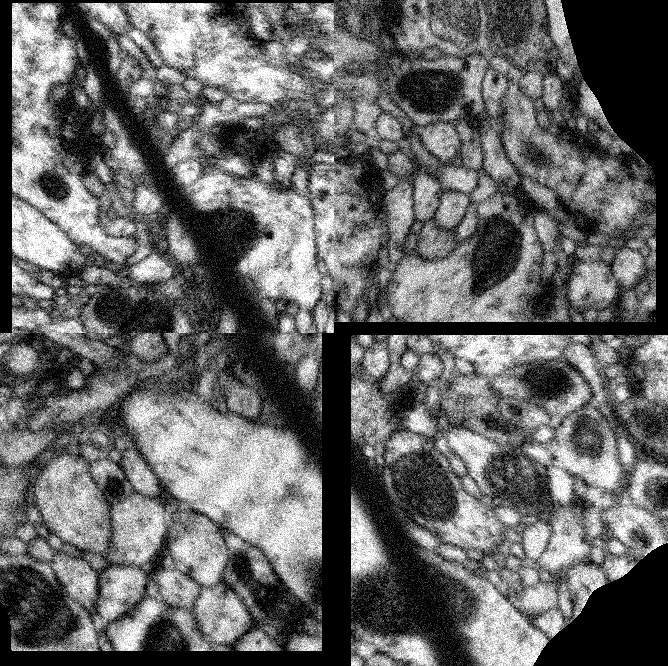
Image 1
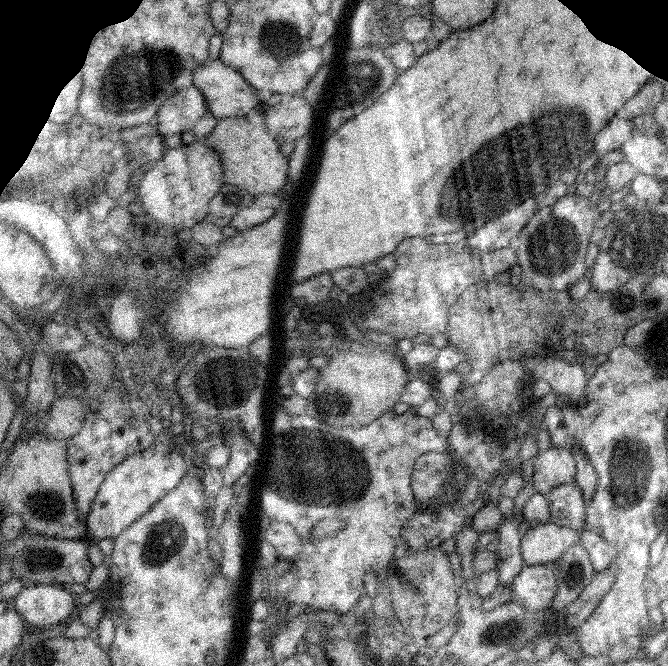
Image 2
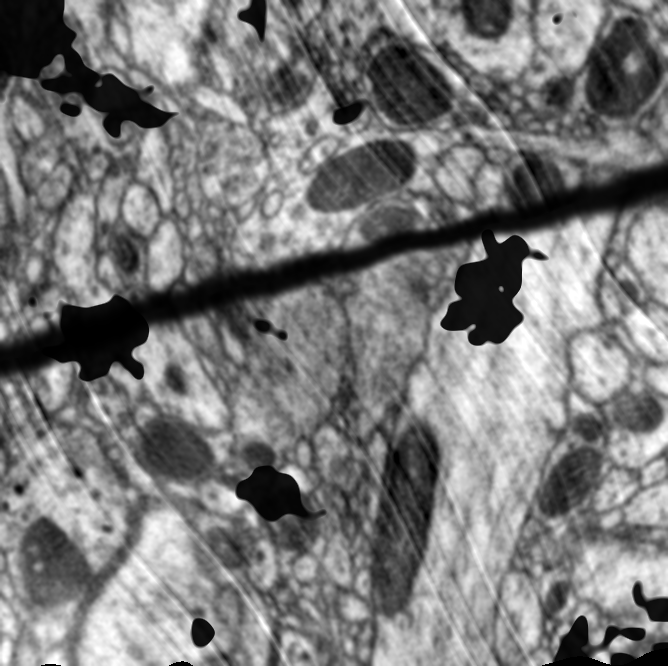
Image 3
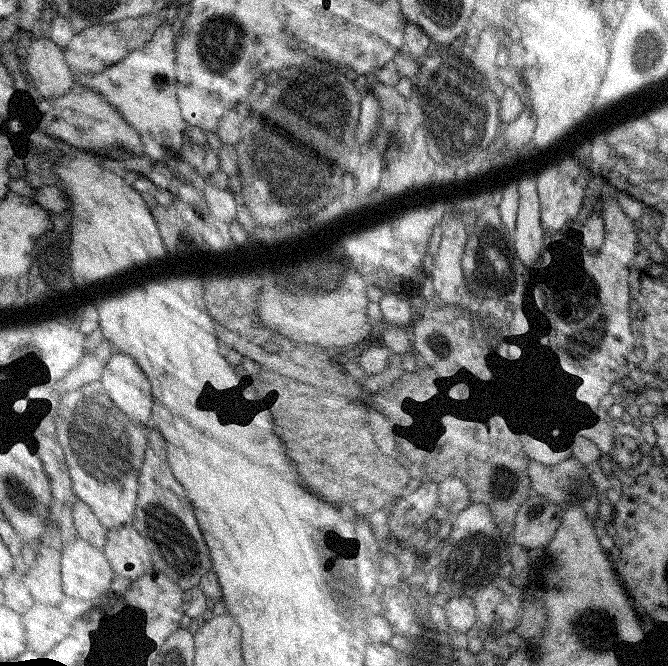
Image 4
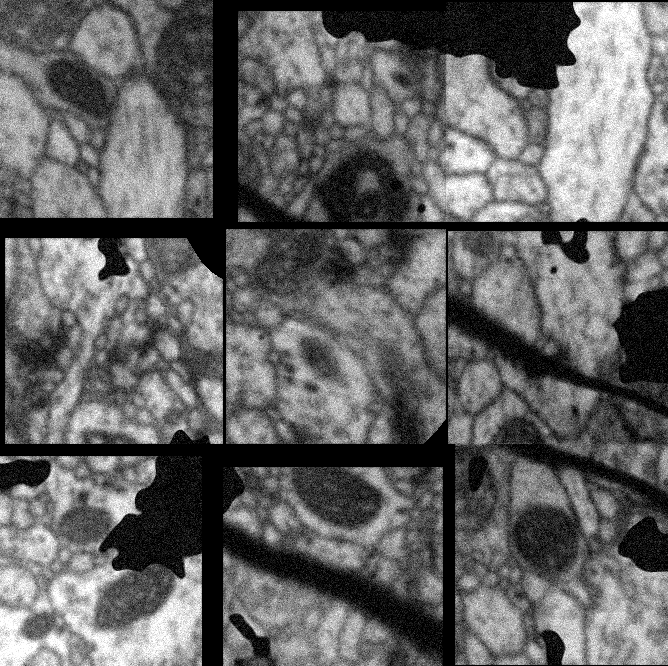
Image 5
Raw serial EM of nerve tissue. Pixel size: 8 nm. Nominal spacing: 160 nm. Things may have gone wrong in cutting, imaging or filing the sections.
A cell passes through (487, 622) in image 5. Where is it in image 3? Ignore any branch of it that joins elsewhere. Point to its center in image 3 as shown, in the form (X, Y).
(452, 172)

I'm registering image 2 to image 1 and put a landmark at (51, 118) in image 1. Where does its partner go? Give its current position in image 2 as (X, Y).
(176, 597)

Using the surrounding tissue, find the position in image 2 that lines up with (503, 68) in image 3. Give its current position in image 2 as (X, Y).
(187, 492)

